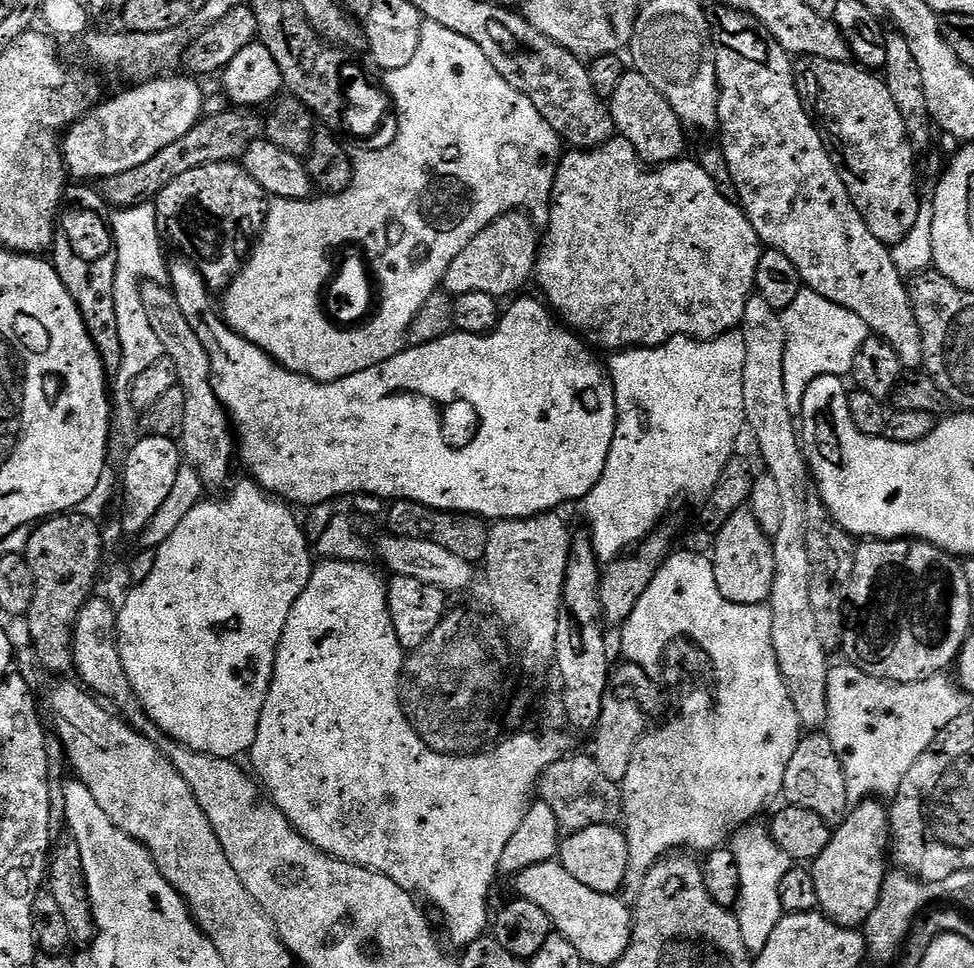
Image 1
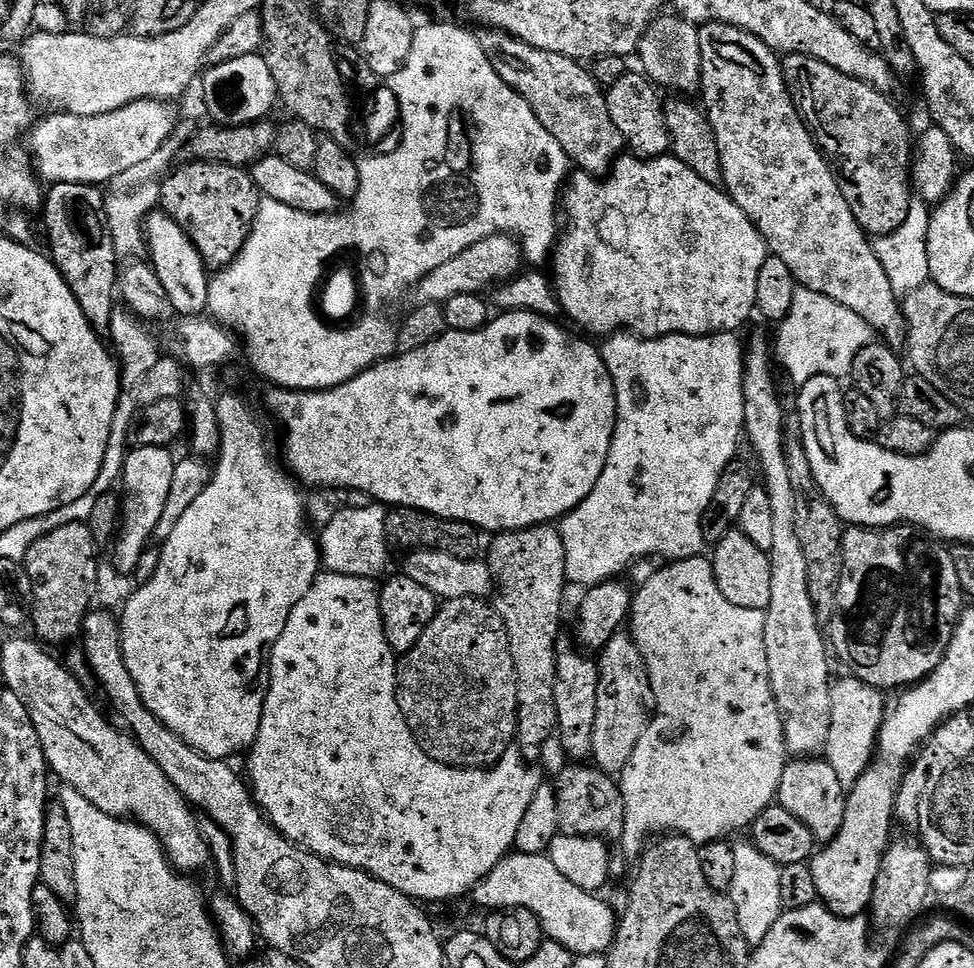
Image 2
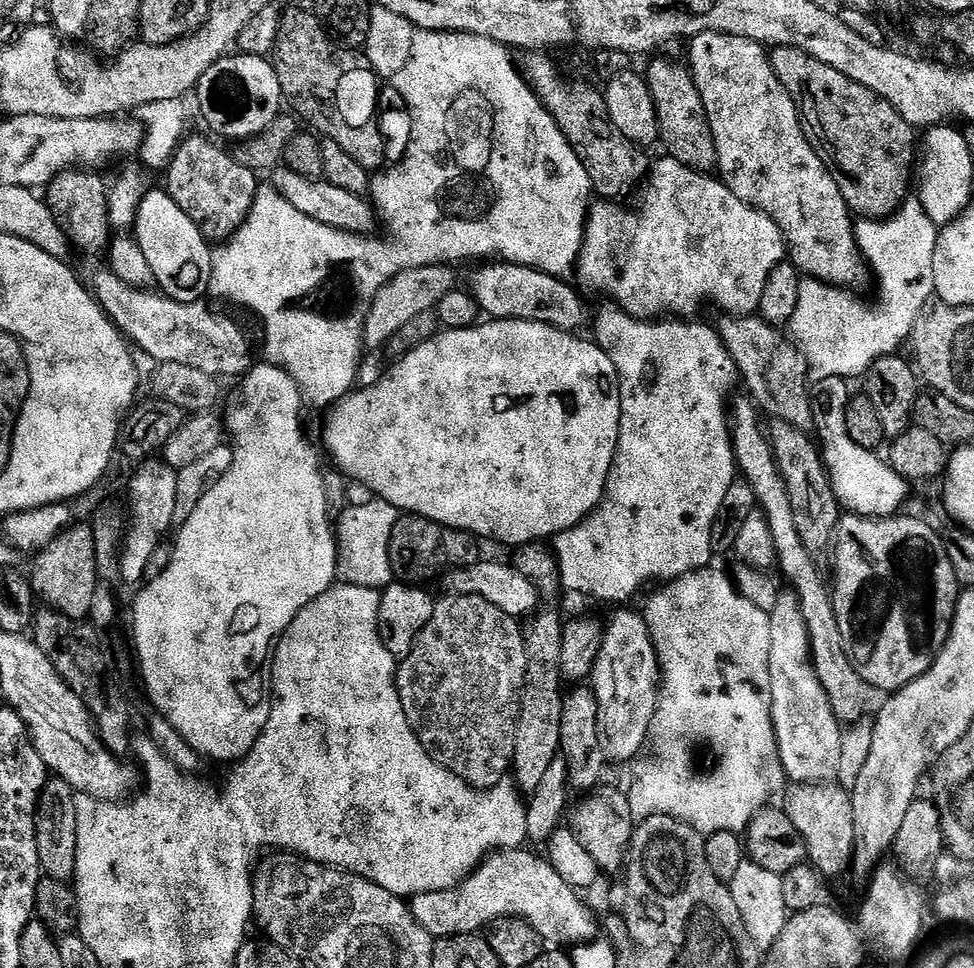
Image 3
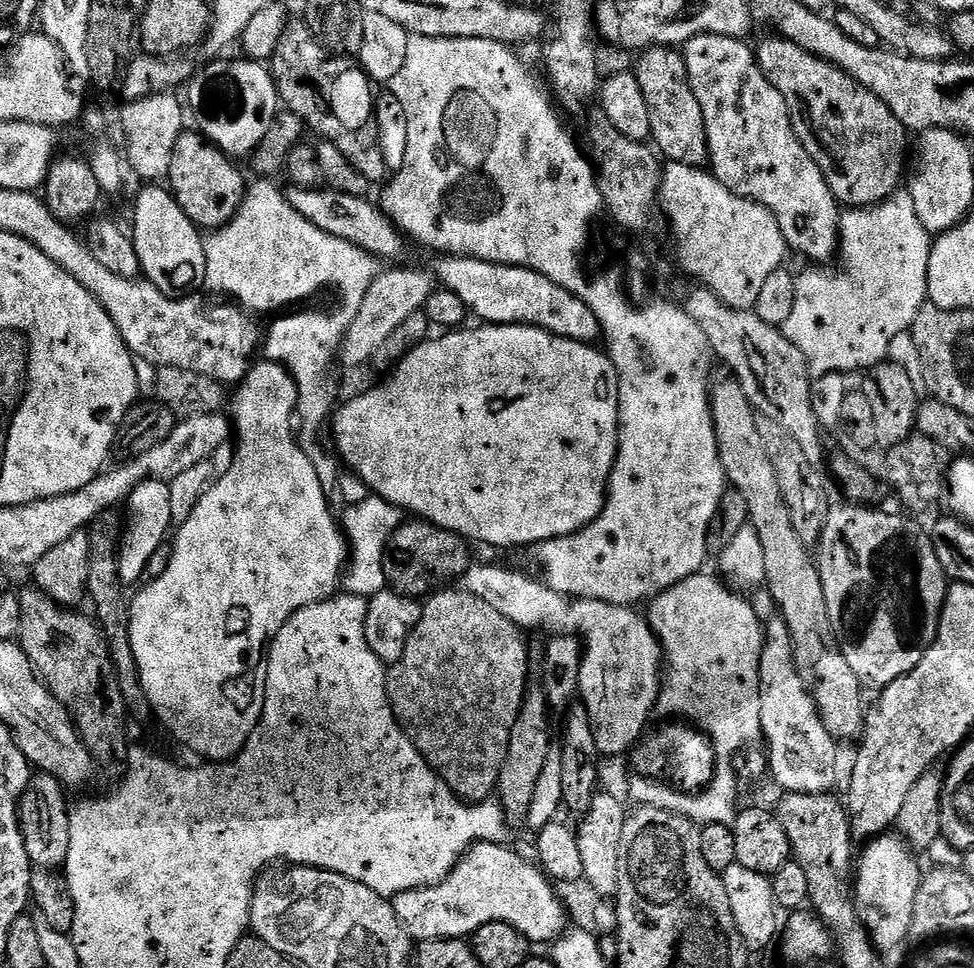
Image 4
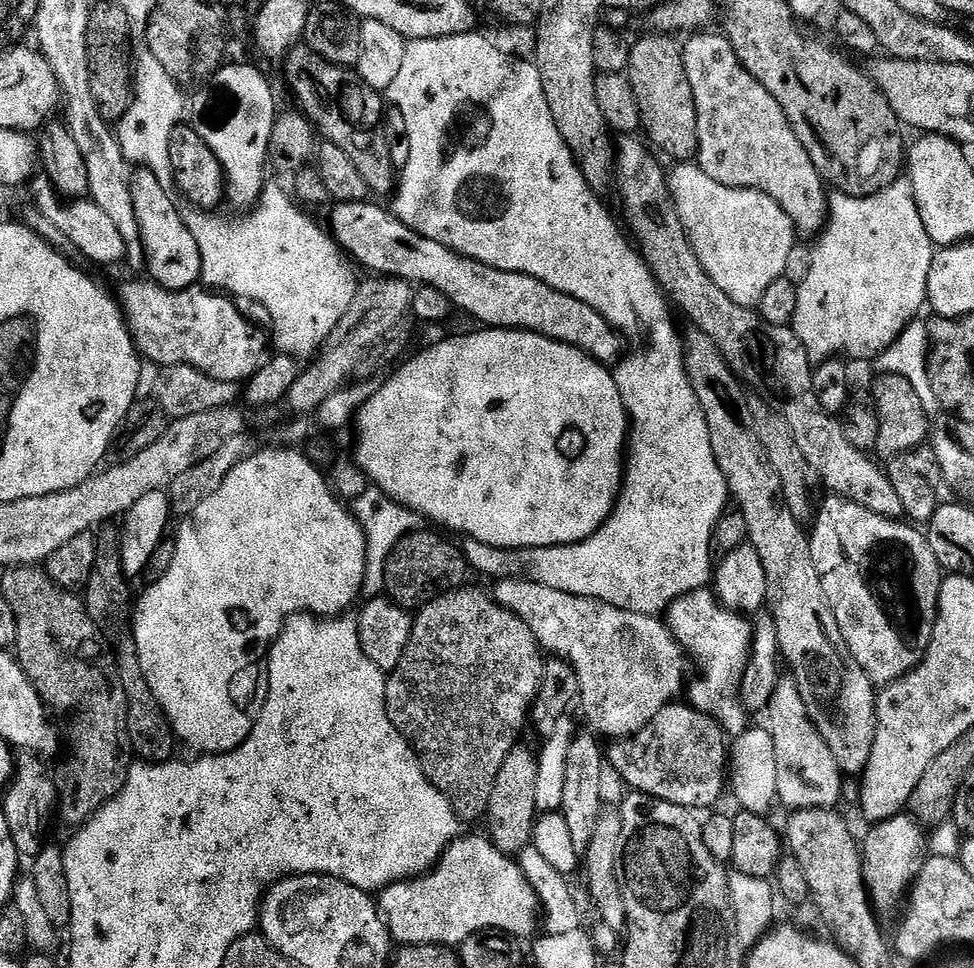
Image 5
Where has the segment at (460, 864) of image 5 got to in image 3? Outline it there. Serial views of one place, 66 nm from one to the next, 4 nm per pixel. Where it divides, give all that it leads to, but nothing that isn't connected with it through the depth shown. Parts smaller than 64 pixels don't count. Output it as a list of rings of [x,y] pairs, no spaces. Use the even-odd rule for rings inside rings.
[[[501,851],[487,859],[464,883],[457,884],[456,887],[445,892],[431,892],[411,897],[410,907],[416,921],[433,938],[451,938],[479,933],[492,921],[503,916],[522,916],[526,922],[530,922],[530,926],[534,926],[534,930],[538,930],[538,934],[545,942],[552,943],[553,940],[556,943],[553,945],[577,946],[595,941],[598,934],[596,934],[596,920],[592,917],[594,912],[582,899],[581,893],[570,887],[562,878],[562,874],[558,874],[558,870],[554,870],[554,866],[548,863],[543,855],[535,856],[532,852],[524,851]]]

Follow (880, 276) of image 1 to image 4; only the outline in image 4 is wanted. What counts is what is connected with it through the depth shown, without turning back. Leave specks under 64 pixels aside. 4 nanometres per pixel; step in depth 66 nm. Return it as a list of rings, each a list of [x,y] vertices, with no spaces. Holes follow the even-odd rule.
[[[695,36],[683,45],[682,55],[686,62],[686,70],[690,74],[690,86],[694,90],[694,98],[698,98],[698,106],[702,106],[702,118],[706,124],[706,142],[708,143],[708,164],[713,176],[726,190],[733,192],[735,196],[741,196],[747,200],[753,200],[763,208],[769,208],[778,222],[778,226],[784,235],[784,243],[789,249],[792,248],[800,256],[805,256],[808,260],[828,260],[831,256],[837,255],[840,247],[840,218],[842,215],[841,205],[834,198],[826,178],[822,174],[820,167],[810,158],[810,154],[804,149],[802,143],[796,136],[796,131],[792,129],[792,114],[786,106],[786,98],[781,92],[769,82],[760,72],[760,63],[756,60],[755,51],[751,47],[744,45],[743,39],[735,36]]]

